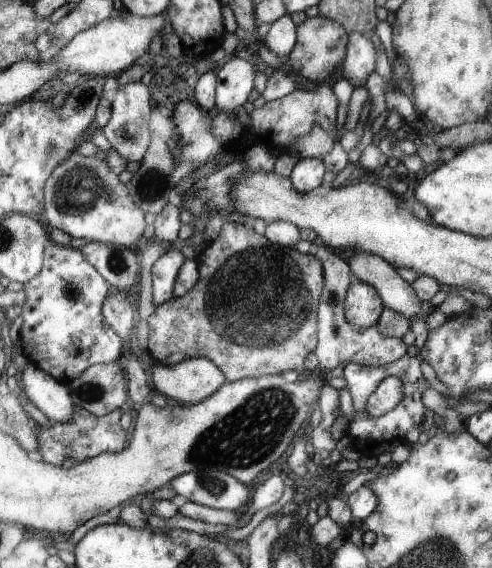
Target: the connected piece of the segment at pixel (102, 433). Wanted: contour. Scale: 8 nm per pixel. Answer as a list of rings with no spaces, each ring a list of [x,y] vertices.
[[[75,407],[72,420],[68,423],[54,423],[50,421],[50,428],[42,430],[39,435],[39,458],[52,465],[62,465],[68,457],[74,463],[82,463],[103,453],[122,453],[128,434],[120,428],[120,416],[126,409],[119,407],[118,411],[110,415],[96,417],[85,409]]]

